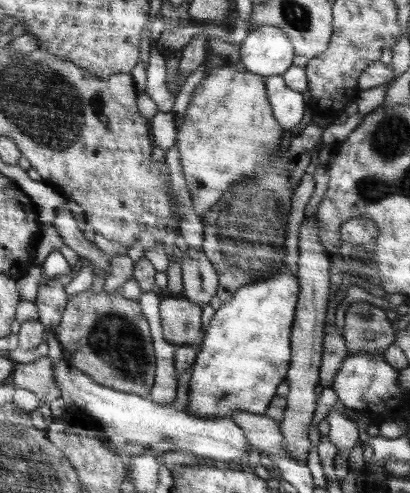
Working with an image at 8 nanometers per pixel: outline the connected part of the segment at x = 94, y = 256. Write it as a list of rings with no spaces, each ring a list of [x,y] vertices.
[[[57,208],[52,223],[66,246],[83,256],[87,263],[103,268],[108,274],[110,261],[104,257],[104,253],[96,247],[94,242],[84,237],[81,223],[74,219],[68,208]]]

